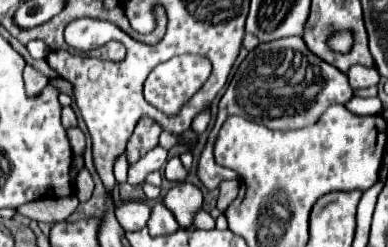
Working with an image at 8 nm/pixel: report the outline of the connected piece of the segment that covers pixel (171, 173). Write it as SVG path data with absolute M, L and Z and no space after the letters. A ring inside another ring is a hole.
M173 157L173 159L167 161L167 165L165 165L165 177L167 177L167 181L175 181L175 183L177 181L185 181L187 171L181 165L181 159L179 157Z

